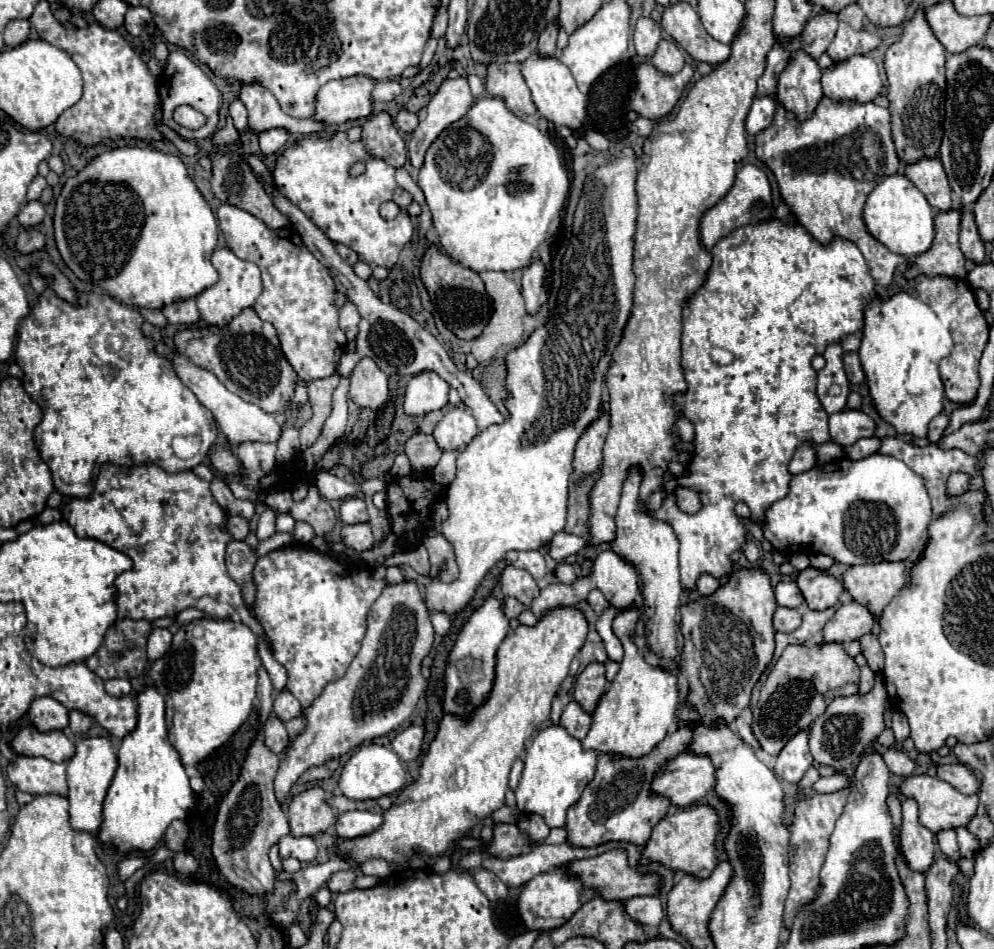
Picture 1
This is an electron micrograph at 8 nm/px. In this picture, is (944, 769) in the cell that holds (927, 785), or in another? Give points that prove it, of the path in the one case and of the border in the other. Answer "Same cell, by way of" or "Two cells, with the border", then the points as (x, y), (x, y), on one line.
Two cells, with the border (934, 774), (943, 782), (953, 785), (953, 788), (956, 788), (961, 794), (965, 794), (965, 796), (978, 793)

